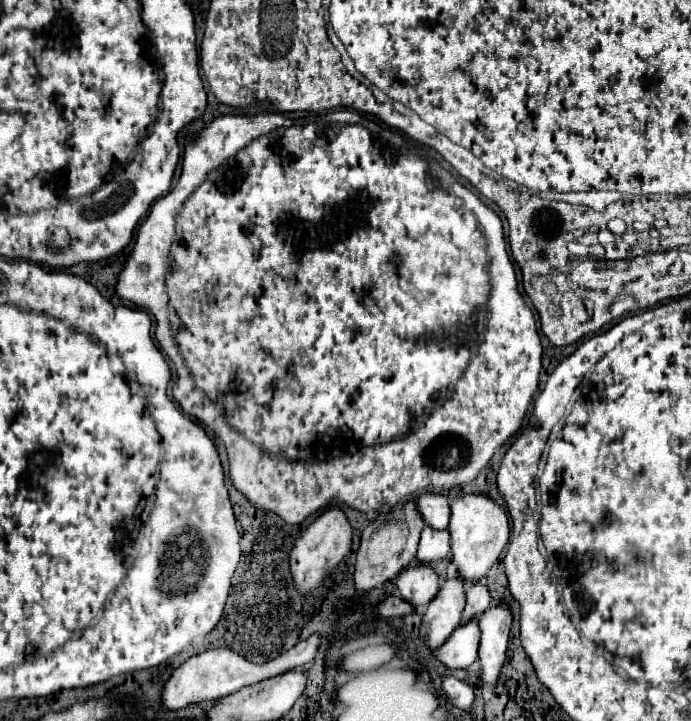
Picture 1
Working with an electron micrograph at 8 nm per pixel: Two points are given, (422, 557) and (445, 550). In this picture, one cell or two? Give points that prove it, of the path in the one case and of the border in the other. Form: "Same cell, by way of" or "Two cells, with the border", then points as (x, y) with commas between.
Same cell, by way of (433, 550)

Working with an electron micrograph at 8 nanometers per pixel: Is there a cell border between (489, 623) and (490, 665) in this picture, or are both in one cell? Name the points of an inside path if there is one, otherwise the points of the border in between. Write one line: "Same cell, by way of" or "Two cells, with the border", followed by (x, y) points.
Same cell, by way of (490, 644)

